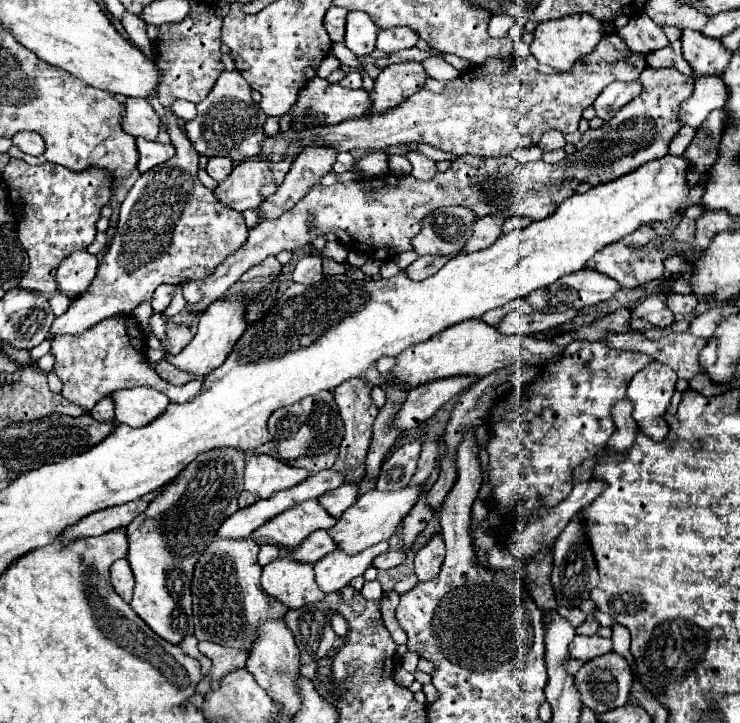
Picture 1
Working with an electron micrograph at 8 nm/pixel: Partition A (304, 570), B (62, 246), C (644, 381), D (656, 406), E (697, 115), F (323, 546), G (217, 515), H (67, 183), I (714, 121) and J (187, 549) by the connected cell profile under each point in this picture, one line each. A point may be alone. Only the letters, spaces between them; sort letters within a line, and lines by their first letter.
A
B H
C D
E
F
G J
I

